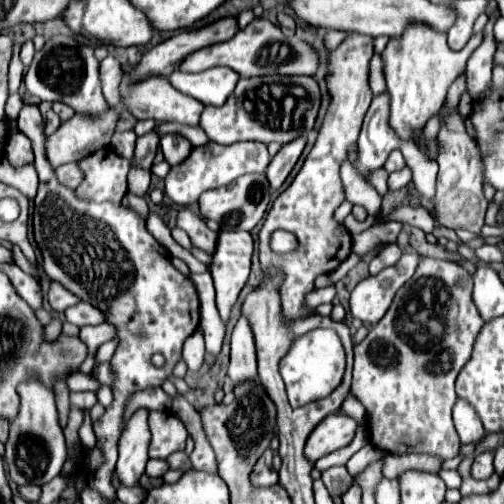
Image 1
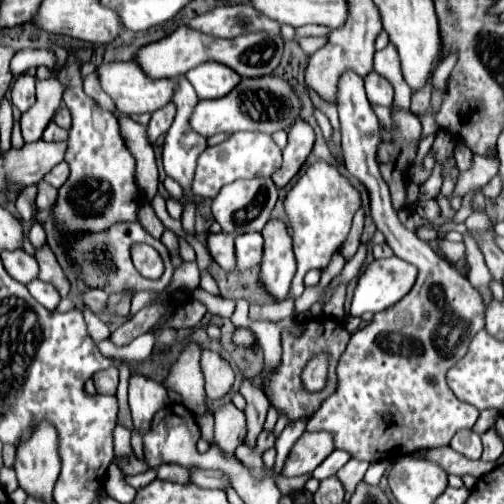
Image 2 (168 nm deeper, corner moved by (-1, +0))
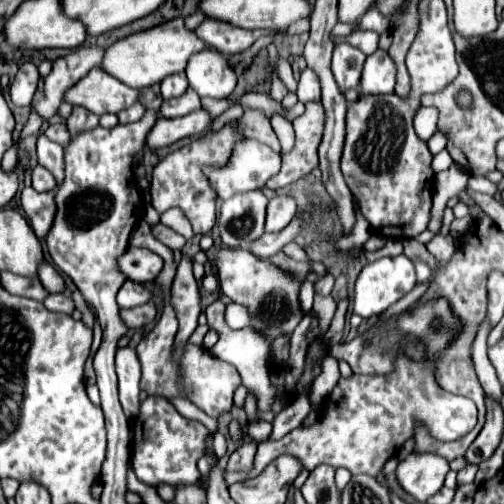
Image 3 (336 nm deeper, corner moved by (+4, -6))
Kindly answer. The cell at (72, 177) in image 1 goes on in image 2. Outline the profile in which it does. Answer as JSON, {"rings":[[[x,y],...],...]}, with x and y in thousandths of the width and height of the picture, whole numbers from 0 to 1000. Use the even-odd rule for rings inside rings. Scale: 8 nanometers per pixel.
{"rings":[[[117,321],[101,341],[89,345],[89,361],[97,361],[109,373],[121,373],[121,365],[129,365],[129,357],[137,353],[137,329],[129,321]]]}

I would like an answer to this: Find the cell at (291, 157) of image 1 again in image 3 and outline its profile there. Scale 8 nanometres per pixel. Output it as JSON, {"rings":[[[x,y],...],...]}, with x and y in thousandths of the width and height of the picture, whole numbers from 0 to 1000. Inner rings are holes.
{"rings":[[[611,202],[607,222],[579,242],[587,262],[583,294],[567,306],[560,306],[560,333],[552,345],[544,345],[528,373],[552,377],[560,369],[571,369],[599,349],[607,349],[619,333],[631,329],[631,286],[643,258],[643,218],[639,206]]]}

